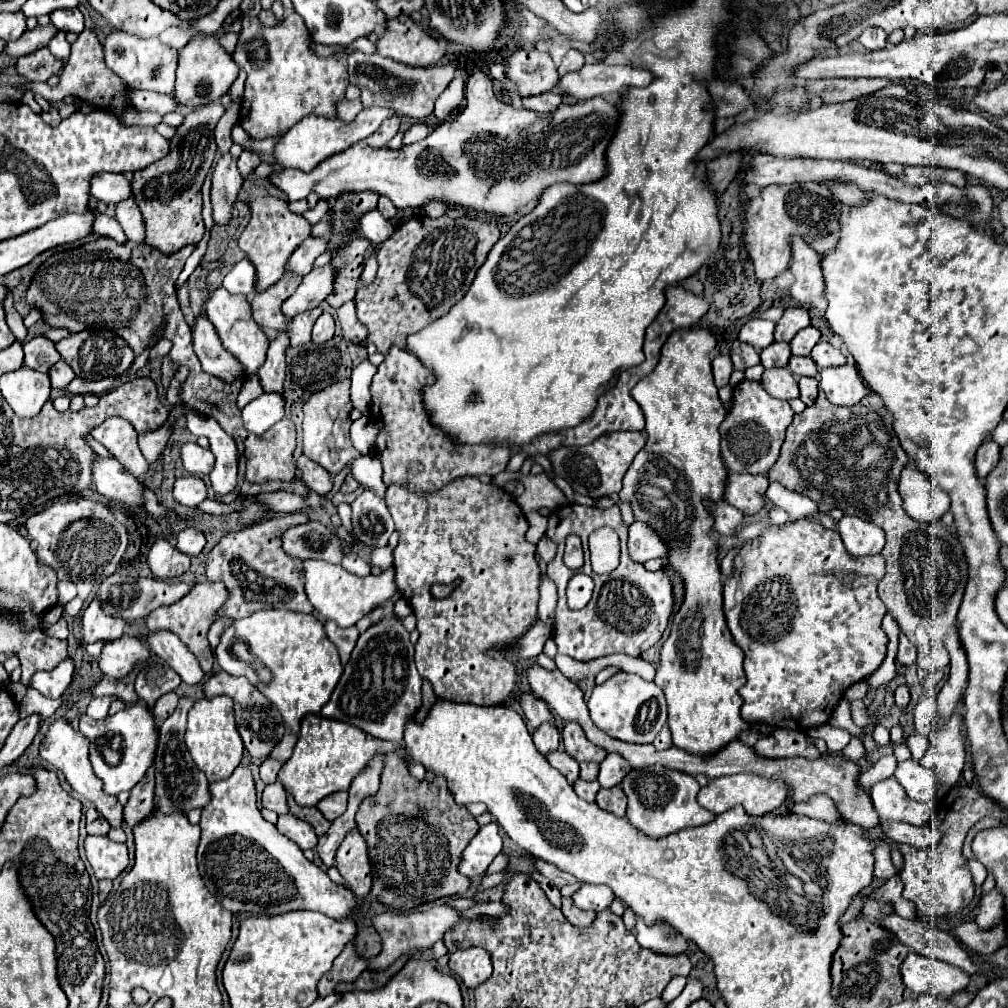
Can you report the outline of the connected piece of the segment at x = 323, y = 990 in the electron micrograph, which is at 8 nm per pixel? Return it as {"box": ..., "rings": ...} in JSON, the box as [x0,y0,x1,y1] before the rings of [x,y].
{"box":[318,942,368,996],"rings":[[[352,942],[346,944],[346,948],[342,950],[342,954],[334,960],[334,966],[330,970],[330,974],[326,974],[326,978],[322,978],[322,982],[318,984],[318,994],[320,996],[326,996],[326,994],[332,994],[334,988],[340,984],[340,982],[354,982],[362,970],[366,970],[368,962],[362,960],[356,952],[354,952],[354,946]]]}

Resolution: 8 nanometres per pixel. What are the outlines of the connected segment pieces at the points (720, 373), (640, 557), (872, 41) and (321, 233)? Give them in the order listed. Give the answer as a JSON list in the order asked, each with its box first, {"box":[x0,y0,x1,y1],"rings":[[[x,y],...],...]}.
[{"box":[712,356,732,388],"rings":[[[716,356],[712,360],[712,372],[714,372],[714,380],[716,380],[716,386],[722,388],[728,384],[730,380],[730,374],[732,374],[732,360],[730,356]]]},{"box":[628,522,666,564],"rings":[[[634,522],[628,526],[628,554],[634,562],[642,564],[650,558],[666,556],[666,546],[650,526]]]},{"box":[858,26,888,50],"rings":[[[870,26],[870,28],[866,28],[866,30],[862,32],[862,36],[858,38],[858,42],[860,42],[866,50],[882,50],[882,48],[886,46],[886,38],[888,38],[888,34],[886,34],[884,30]]]},{"box":[312,208,332,237],"rings":[[[329,208],[326,216],[323,219],[321,219],[316,225],[312,226],[312,237],[326,237],[328,234],[330,234],[332,229],[330,226],[330,214],[332,214],[331,208]]]}]

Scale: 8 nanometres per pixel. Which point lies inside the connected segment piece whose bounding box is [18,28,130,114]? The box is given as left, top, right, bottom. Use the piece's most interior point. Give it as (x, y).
(85, 75)

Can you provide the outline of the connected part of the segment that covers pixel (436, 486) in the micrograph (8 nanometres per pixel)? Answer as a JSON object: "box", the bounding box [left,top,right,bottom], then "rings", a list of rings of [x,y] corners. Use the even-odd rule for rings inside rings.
{"box":[370,346,510,492],"rings":[[[390,346],[384,362],[378,366],[372,384],[372,406],[370,416],[378,428],[374,442],[374,454],[384,468],[384,484],[396,484],[410,492],[438,492],[450,482],[464,476],[496,476],[500,474],[510,458],[508,448],[490,446],[458,446],[446,438],[438,428],[430,426],[426,412],[422,410],[420,386],[432,382],[430,372],[420,366],[418,358],[398,346]]]}

